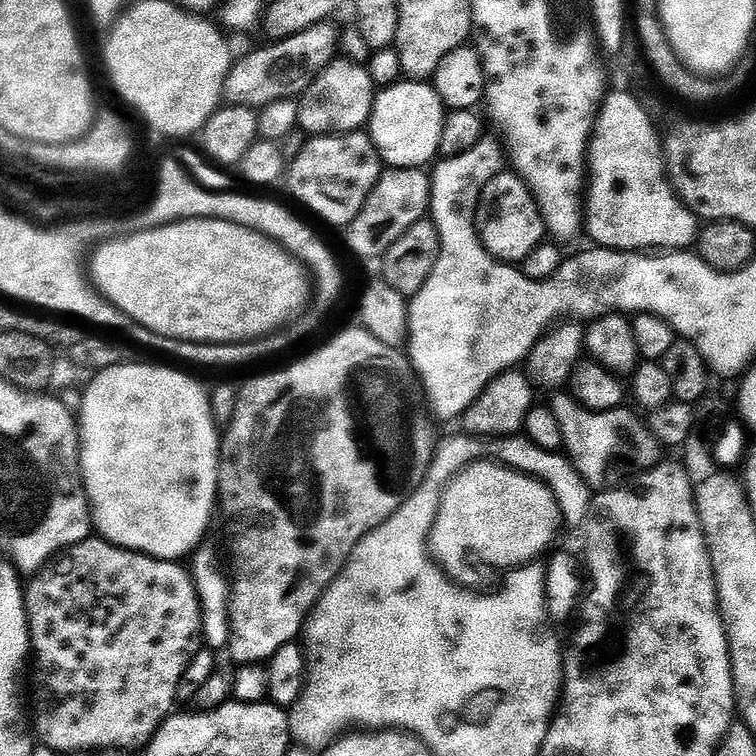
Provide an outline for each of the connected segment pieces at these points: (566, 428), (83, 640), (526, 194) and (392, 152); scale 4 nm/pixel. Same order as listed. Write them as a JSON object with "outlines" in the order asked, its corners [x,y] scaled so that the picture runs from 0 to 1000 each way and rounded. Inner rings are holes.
{"outlines":[[[[755,521],[731,524],[735,525],[728,530],[728,538],[733,553],[738,553],[738,563],[743,563],[746,593],[762,626],[779,642],[787,643],[803,627],[804,612],[817,607],[829,595],[831,587],[841,593],[851,585],[852,577],[854,582],[853,562],[840,550],[840,544],[829,545],[829,538],[821,537],[810,545],[782,545],[778,540],[769,540]]],[[[118,712],[98,722],[86,725],[83,730],[69,737],[52,757],[41,763],[42,774],[36,774],[32,786],[32,806],[37,808],[37,844],[40,862],[48,868],[48,942],[45,937],[45,974],[63,989],[74,995],[106,995],[110,989],[168,989],[189,991],[209,967],[213,958],[229,946],[234,935],[235,907],[241,902],[241,892],[246,892],[246,881],[257,870],[257,865],[267,856],[267,812],[265,792],[259,784],[259,772],[254,769],[250,753],[242,745],[226,741],[209,741],[204,735],[193,735],[188,730],[175,730],[169,725],[159,725],[155,720],[136,712]]],[[[677,225],[663,228],[640,249],[635,258],[635,270],[630,275],[628,292],[642,331],[663,347],[690,347],[722,317],[714,274],[698,243]]],[[[570,110],[521,111],[517,116],[507,118],[492,139],[492,189],[497,192],[497,200],[509,218],[520,222],[561,222],[582,206],[589,157],[590,139]]]]}

